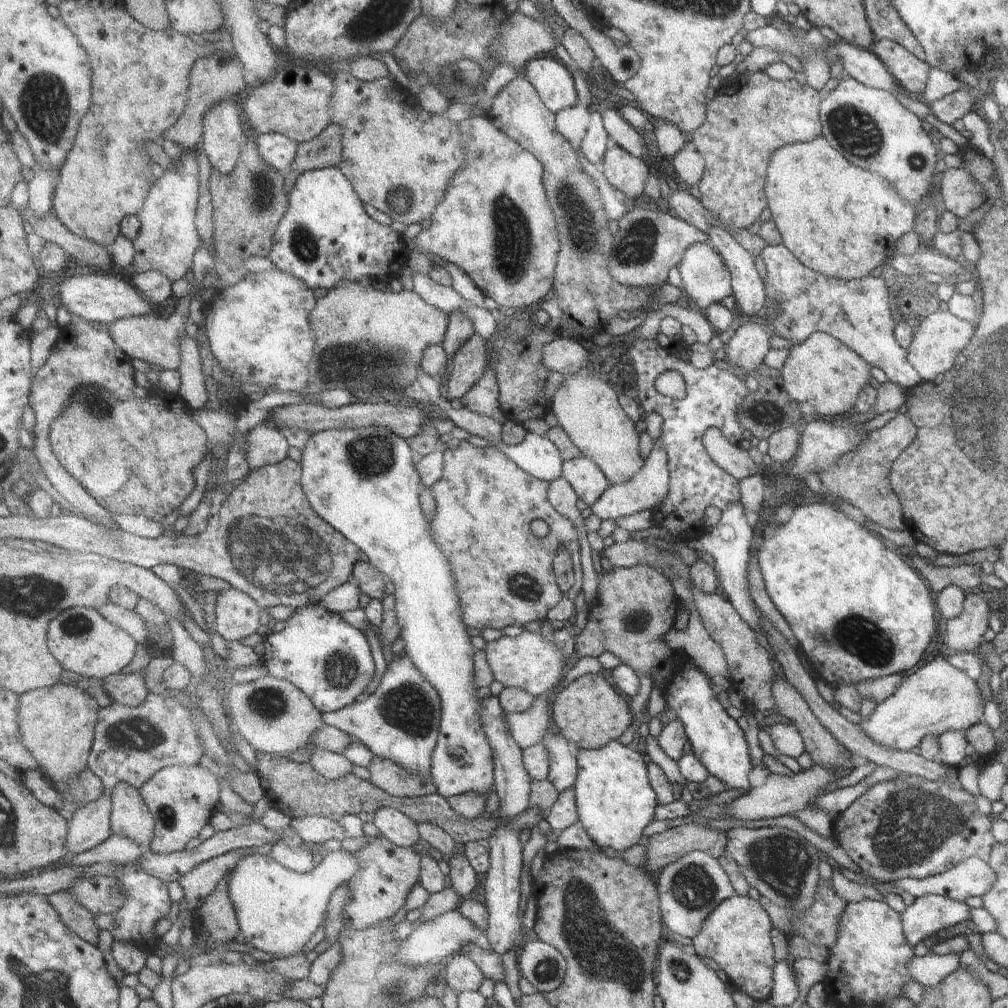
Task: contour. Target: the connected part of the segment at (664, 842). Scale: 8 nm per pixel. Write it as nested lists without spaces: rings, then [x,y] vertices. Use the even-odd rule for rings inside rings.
[[[696,822],[681,825],[651,836],[646,846],[648,854],[645,868],[658,875],[669,864],[695,850],[719,858],[725,854],[725,842],[725,831],[709,829]]]

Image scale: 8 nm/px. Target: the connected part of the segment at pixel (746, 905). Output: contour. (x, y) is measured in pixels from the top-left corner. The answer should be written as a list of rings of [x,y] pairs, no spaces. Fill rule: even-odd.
[[[734,895],[721,903],[703,926],[692,945],[696,956],[711,958],[727,975],[730,984],[757,1002],[769,998],[773,986],[773,948],[770,940],[771,922],[763,908],[751,898]]]

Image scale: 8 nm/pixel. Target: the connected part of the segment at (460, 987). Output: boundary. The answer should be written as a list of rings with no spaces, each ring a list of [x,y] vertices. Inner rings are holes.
[[[465,953],[455,954],[443,970],[448,986],[457,996],[461,992],[478,992],[485,979],[481,968]]]

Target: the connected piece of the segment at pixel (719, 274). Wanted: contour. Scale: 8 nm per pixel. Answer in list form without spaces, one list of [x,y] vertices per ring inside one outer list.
[[[696,243],[683,256],[683,261],[679,264],[678,270],[683,281],[683,291],[691,301],[694,308],[705,311],[709,304],[720,303],[725,299],[725,288],[729,288],[729,270],[725,270],[721,258],[713,252],[707,243]]]

